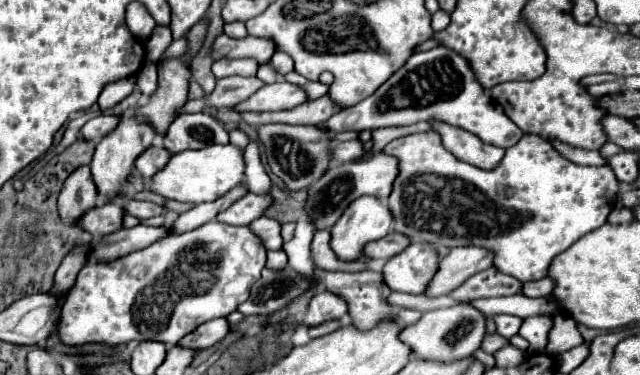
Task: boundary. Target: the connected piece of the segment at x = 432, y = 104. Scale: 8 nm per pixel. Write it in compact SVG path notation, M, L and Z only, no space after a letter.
M434 47L424 53L414 53L400 71L396 71L374 95L360 101L356 107L348 107L340 111L332 121L324 123L332 127L332 131L364 131L378 127L396 127L396 125L412 125L418 121L440 119L452 125L458 125L474 135L478 135L484 143L496 147L512 147L524 133L516 123L494 105L492 97L482 91L476 81L468 61L446 47Z

